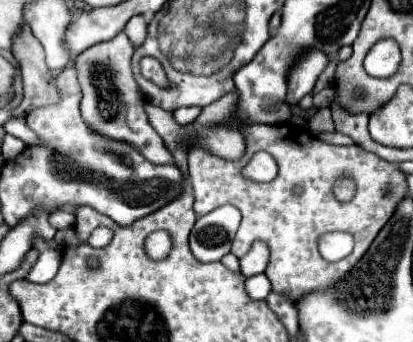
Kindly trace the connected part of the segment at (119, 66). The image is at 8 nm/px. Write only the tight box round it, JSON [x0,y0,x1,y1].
[75,33,173,165]

